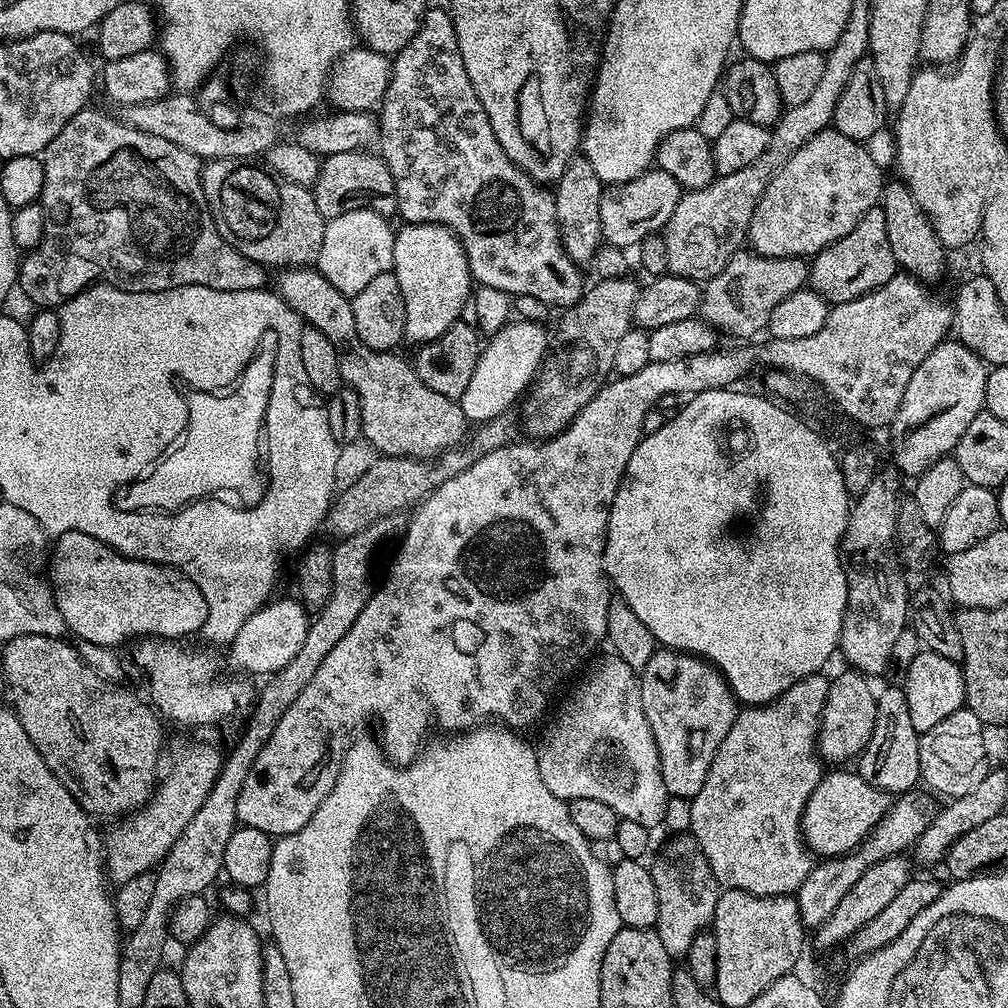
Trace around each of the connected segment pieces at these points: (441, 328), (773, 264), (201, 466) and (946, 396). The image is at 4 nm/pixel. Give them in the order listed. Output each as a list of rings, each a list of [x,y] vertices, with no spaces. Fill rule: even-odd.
[[[405,223],[404,228],[397,227],[395,229],[396,237],[394,238],[394,262],[392,267],[398,278],[398,286],[402,286],[402,302],[406,306],[406,330],[404,331],[405,341],[410,345],[419,346],[422,344],[428,344],[432,340],[437,340],[442,334],[446,334],[446,330],[450,330],[450,326],[454,326],[461,319],[460,316],[470,304],[470,297],[474,291],[474,281],[470,274],[470,266],[468,265],[468,259],[464,253],[464,247],[460,244],[460,240],[455,234],[450,231],[445,224],[409,224]]]
[[[751,250],[738,251],[718,275],[703,285],[699,315],[720,334],[756,336],[760,331],[763,333],[770,314],[774,314],[782,298],[790,298],[790,294],[808,284],[809,267],[809,261],[799,256],[770,258]]]
[[[262,334],[256,353],[239,369],[234,392],[223,395],[220,404],[206,404],[198,414],[192,414],[191,432],[187,433],[184,451],[177,452],[171,460],[155,465],[148,477],[138,478],[133,489],[119,502],[120,506],[128,512],[171,512],[202,496],[227,493],[227,488],[236,488],[235,495],[246,498],[249,503],[261,495],[264,478],[256,461],[256,443],[266,400],[266,384],[264,388],[259,388],[259,370],[262,366],[274,370],[277,346],[278,334]],[[256,391],[260,394],[254,398]]]
[[[945,338],[926,354],[926,362],[914,370],[914,378],[902,394],[902,406],[898,406],[890,425],[894,464],[905,477],[921,476],[931,464],[955,453],[958,438],[983,409],[988,374],[978,354],[955,338]]]

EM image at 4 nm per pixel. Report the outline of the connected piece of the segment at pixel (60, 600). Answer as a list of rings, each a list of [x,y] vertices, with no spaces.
[[[67,532],[66,534],[62,534],[61,536],[55,537],[54,543],[50,548],[50,579],[52,581],[52,593],[54,594],[54,598],[56,599],[56,605],[58,606],[58,610],[62,614],[62,618],[64,619],[65,629],[69,633],[73,632],[76,635],[76,638],[80,640],[85,640],[86,642],[94,642],[95,644],[101,644],[102,646],[106,646],[107,648],[116,648],[117,646],[121,646],[120,644],[124,644],[127,640],[135,641],[137,638],[159,638],[162,640],[174,640],[179,641],[181,638],[188,638],[184,636],[196,636],[199,633],[200,628],[206,622],[206,614],[208,611],[206,610],[206,598],[202,598],[202,590],[198,590],[198,586],[194,586],[194,582],[188,576],[183,576],[181,572],[176,568],[170,568],[167,564],[151,564],[148,560],[131,560],[129,556],[124,556],[120,552],[114,551],[110,546],[106,546],[103,544],[98,538],[94,538],[90,534],[82,534],[81,532]]]

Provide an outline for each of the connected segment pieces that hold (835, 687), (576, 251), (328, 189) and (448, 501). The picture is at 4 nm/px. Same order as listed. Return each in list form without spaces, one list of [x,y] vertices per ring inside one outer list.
[[[846,668],[829,681],[827,704],[821,716],[817,751],[823,761],[846,762],[857,759],[869,744],[870,735],[877,721],[877,693],[869,677],[853,668]]]
[[[583,158],[571,160],[560,179],[554,184],[556,225],[560,231],[560,241],[568,257],[581,266],[587,266],[595,258],[596,251],[602,248],[604,235],[600,199],[605,187],[598,174],[594,174],[594,166],[590,166],[590,162]]]
[[[372,150],[323,157],[320,173],[310,191],[314,206],[318,206],[318,214],[322,214],[325,222],[338,218],[338,214],[346,214],[359,208],[372,208],[389,218],[397,215],[394,178],[390,178],[386,162]]]
[[[722,348],[702,354],[690,354],[686,358],[670,358],[670,362],[649,360],[646,366],[642,366],[642,370],[638,370],[638,374],[617,375],[609,379],[604,387],[599,388],[592,395],[592,400],[586,402],[584,409],[556,436],[549,436],[539,442],[528,442],[532,444],[513,442],[498,450],[490,450],[490,454],[478,458],[470,467],[462,470],[462,474],[442,482],[442,486],[438,486],[426,499],[421,500],[415,511],[411,513],[412,521],[409,522],[408,529],[405,530],[404,537],[401,538],[400,545],[397,546],[396,553],[388,564],[388,573],[385,574],[384,581],[381,584],[379,581],[370,602],[366,602],[362,614],[358,614],[358,618],[355,619],[354,626],[346,630],[342,642],[338,642],[338,646],[334,646],[334,650],[330,650],[330,654],[322,658],[322,666],[314,670],[314,678],[310,678],[302,694],[298,694],[294,702],[290,702],[290,710],[286,710],[286,714],[278,718],[278,726],[274,726],[274,732],[262,746],[258,758],[254,758],[254,764],[250,766],[250,772],[242,784],[241,793],[238,794],[239,823],[245,828],[262,830],[273,838],[302,830],[302,826],[310,822],[314,810],[318,810],[318,806],[334,786],[336,775],[340,772],[346,741],[349,739],[348,732],[354,731],[359,724],[366,723],[371,716],[380,719],[378,743],[384,749],[384,755],[392,763],[401,766],[412,763],[420,755],[422,745],[425,743],[424,735],[427,734],[432,719],[436,719],[437,726],[445,728],[448,731],[445,733],[448,734],[459,734],[485,722],[499,722],[513,730],[524,730],[520,728],[528,728],[531,724],[538,723],[540,715],[547,710],[556,687],[600,643],[602,645],[605,643],[608,634],[606,614],[610,602],[614,599],[610,591],[610,581],[604,573],[604,543],[608,533],[608,519],[612,503],[618,494],[618,486],[630,462],[630,454],[634,454],[634,450],[645,435],[644,419],[647,418],[651,408],[655,409],[659,405],[662,394],[685,394],[684,392],[695,394],[739,385],[736,383],[755,366],[756,352],[752,348]]]

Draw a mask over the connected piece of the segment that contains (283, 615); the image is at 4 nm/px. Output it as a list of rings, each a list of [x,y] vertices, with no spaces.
[[[299,599],[276,600],[260,608],[246,622],[242,622],[242,630],[233,638],[230,651],[232,660],[249,677],[260,675],[260,678],[267,678],[272,673],[282,670],[298,650],[302,650],[302,642],[306,642],[306,634],[310,623],[310,613]]]

